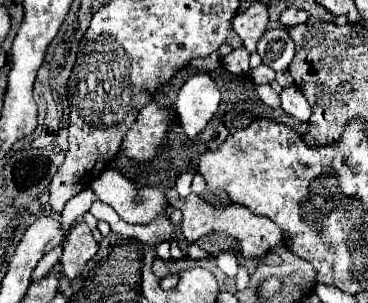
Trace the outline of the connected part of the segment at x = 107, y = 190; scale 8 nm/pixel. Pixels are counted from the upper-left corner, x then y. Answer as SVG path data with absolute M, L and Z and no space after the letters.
M106 168L90 188L100 202L110 204L128 224L150 224L164 216L168 208L166 194L148 186L138 186L114 168Z

